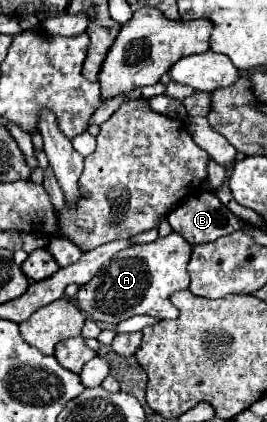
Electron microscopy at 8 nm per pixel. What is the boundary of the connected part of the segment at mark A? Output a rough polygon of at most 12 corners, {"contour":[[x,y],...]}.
{"contour":[[177,233],[119,251],[79,287],[87,319],[175,319],[191,245]]}

